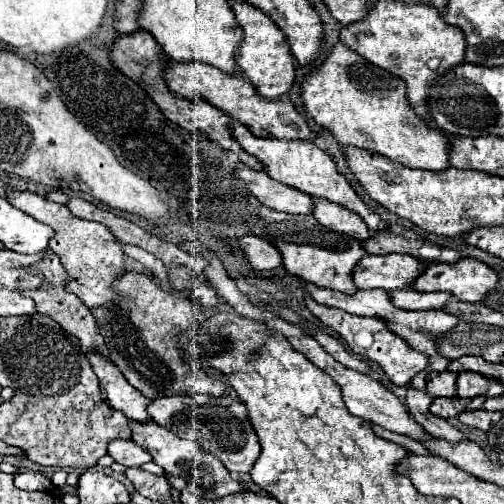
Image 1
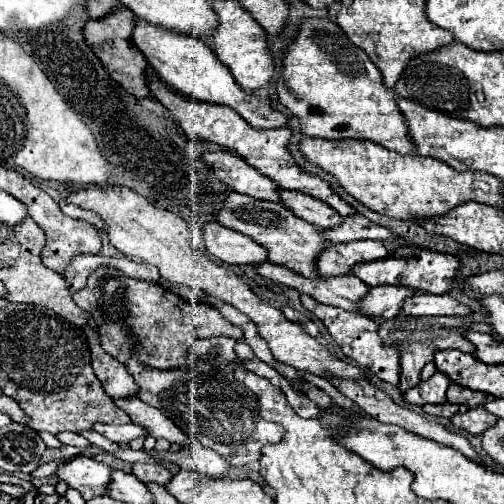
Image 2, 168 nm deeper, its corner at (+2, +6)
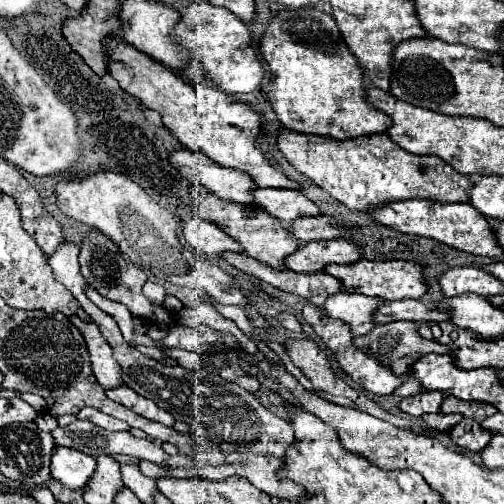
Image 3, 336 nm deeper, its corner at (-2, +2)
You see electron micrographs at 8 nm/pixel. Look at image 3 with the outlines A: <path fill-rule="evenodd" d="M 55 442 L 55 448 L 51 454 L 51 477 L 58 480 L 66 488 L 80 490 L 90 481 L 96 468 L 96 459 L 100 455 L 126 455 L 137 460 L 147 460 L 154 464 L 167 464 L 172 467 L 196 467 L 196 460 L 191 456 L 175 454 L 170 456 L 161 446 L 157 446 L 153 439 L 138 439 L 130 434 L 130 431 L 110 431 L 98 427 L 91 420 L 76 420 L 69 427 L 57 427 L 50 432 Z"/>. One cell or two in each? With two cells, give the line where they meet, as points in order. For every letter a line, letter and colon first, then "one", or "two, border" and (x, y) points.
A: two, border (55, 445), (73, 447), (94, 457)

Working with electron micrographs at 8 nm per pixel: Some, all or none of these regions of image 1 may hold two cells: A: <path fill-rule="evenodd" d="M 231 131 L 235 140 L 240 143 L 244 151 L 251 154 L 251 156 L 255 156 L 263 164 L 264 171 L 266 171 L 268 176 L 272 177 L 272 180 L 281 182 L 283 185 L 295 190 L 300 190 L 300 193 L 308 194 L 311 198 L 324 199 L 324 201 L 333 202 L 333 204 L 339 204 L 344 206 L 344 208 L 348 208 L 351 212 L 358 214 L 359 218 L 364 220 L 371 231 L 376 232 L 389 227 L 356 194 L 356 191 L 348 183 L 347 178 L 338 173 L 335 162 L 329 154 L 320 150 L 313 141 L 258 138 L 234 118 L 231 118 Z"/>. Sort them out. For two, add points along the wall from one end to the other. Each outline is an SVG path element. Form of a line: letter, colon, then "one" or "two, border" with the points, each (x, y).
A: one

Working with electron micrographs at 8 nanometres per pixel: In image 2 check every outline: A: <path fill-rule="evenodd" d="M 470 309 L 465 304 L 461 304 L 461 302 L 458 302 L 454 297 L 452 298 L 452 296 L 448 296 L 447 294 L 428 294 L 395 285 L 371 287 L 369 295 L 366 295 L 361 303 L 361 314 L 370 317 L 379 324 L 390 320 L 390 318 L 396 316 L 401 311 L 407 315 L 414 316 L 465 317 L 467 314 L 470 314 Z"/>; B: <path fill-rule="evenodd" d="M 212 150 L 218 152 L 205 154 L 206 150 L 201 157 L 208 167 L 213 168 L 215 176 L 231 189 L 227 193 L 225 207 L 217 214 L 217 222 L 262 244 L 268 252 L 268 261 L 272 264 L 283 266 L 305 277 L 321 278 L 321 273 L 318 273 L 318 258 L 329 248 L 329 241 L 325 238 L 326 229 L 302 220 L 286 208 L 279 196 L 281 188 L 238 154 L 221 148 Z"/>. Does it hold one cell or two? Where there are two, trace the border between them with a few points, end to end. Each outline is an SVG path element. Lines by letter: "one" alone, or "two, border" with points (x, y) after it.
A: two, border (422, 292), (415, 293), (407, 298), (401, 307), (402, 310)
B: two, border (231, 191), (235, 190), (258, 199), (280, 203)

